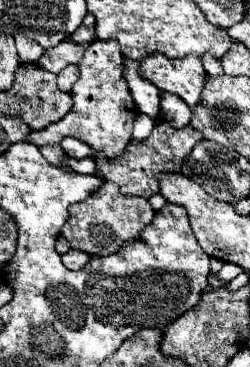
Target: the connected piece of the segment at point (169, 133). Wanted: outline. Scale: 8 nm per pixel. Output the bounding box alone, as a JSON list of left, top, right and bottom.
[95,121,203,199]

